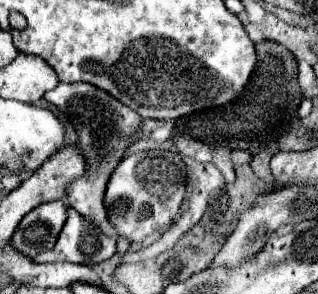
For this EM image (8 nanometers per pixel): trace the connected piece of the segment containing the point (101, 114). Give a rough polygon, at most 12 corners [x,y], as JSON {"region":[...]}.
{"region":[[92,84],[44,98],[80,134],[88,174],[68,206],[118,238],[104,188],[142,118]]}

